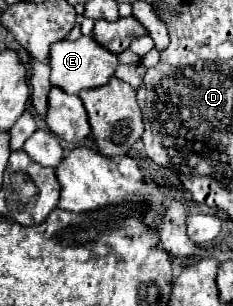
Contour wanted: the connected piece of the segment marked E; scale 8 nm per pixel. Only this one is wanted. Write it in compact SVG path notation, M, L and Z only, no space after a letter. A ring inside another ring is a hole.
M82 35L76 41L58 41L50 49L50 67L52 67L50 81L52 81L52 85L56 85L72 95L80 93L82 89L94 89L94 87L106 85L114 77L118 65L120 65L118 55L108 51L106 47L102 47L92 35L90 37Z

